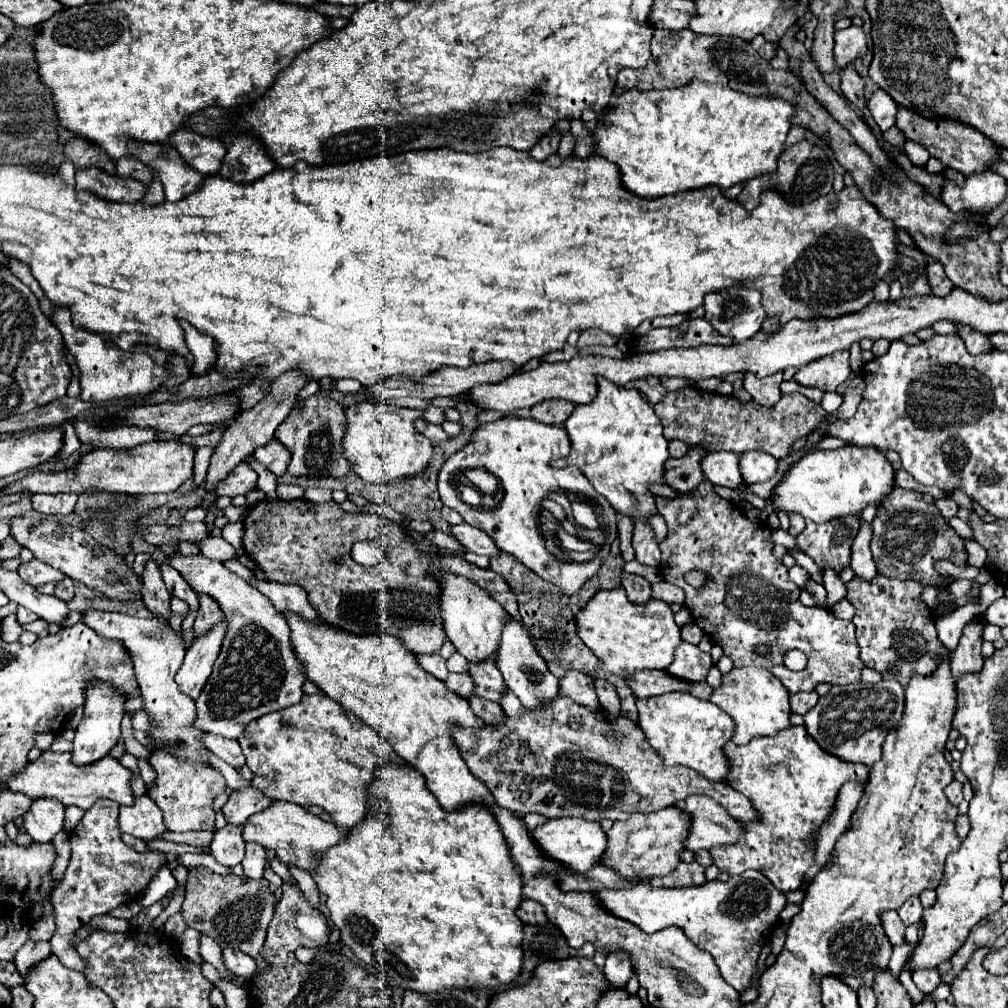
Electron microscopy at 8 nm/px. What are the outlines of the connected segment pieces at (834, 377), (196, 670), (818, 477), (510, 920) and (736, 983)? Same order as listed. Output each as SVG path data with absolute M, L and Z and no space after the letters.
M841 350L799 368L795 374L795 380L803 386L815 386L827 392L843 384L849 378L849 374L851 374L849 350Z
M225 618L217 622L217 626L213 626L213 630L209 630L207 634L193 638L185 654L185 660L175 680L181 686L181 690L185 690L185 694L189 694L193 700L199 698L211 674L211 668L213 668L213 662L217 660L223 638L225 638Z
M845 444L837 450L811 450L773 490L775 512L799 512L813 522L861 514L869 504L881 504L895 486L895 468L877 448Z
M385 766L385 768L379 768L379 770L377 770L377 780L373 782L373 788L371 788L371 790L373 790L373 802L371 802L371 810L369 810L367 818L365 818L359 826L353 826L353 828L349 830L345 842L333 846L331 850L327 850L327 854L323 854L323 860L321 860L321 864L317 866L317 872L313 874L313 878L315 878L317 886L319 886L319 890L325 892L325 896L327 896L325 906L327 906L329 912L331 912L331 920L333 920L333 924L341 930L341 940L343 940L343 944L349 946L349 948L353 950L353 954L355 954L359 960L363 960L365 964L369 964L369 966L373 966L377 972L381 972L387 980L395 982L395 984L401 986L401 988L417 990L417 992L421 992L421 994L441 992L441 990L473 990L473 992L477 992L477 990L489 990L489 988L497 988L497 986L511 984L511 982L521 974L521 970L523 970L521 938L525 936L525 934L523 934L523 926L525 926L525 924L523 924L521 918L517 916L517 908L519 908L519 904L523 902L523 894L521 894L523 882L521 882L521 872L517 870L517 866L515 866L513 860L509 858L509 848L507 848L505 838L503 838L503 834L501 834L501 830L499 830L497 822L495 822L495 816L489 814L489 810L485 810L485 808L481 808L481 806L469 806L469 808L463 808L463 810L457 810L457 812L445 812L445 810L441 808L441 804L437 802L437 798L427 790L427 786L425 786L425 778L423 778L417 770L413 770L413 768L399 768L399 766Z
M747 870L727 882L715 880L705 886L655 888L643 882L629 890L599 890L595 896L615 916L633 922L643 932L657 932L667 926L681 926L695 946L707 950L721 970L721 976L739 992L751 986L764 938L779 924L779 914L787 906L781 894L761 872Z

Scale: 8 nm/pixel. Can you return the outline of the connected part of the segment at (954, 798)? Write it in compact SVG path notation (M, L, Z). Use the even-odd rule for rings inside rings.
M953 780L953 782L945 788L945 794L947 794L949 802L957 806L957 804L963 800L963 784L961 784L961 782L957 782L957 780Z

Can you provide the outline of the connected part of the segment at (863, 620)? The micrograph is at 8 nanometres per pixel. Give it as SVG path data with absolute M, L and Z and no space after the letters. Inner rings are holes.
M877 574L871 582L855 576L845 586L847 600L855 606L853 624L857 628L861 660L883 678L893 678L905 688L913 674L929 676L943 658L951 660L949 650L945 650L937 638L931 608L921 602L921 584L889 580Z

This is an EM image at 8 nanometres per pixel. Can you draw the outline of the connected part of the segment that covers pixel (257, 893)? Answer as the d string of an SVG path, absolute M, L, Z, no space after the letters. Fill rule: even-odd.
M191 866L187 874L187 892L181 908L183 920L189 928L199 930L201 934L213 938L221 948L237 948L249 956L253 956L259 964L257 974L265 968L265 960L261 960L259 952L265 942L267 926L275 914L277 898L269 890L269 882L265 878L253 880L247 876L235 874L215 874L205 866Z

